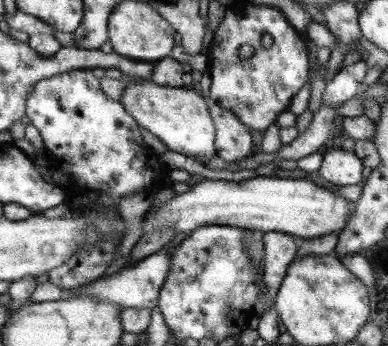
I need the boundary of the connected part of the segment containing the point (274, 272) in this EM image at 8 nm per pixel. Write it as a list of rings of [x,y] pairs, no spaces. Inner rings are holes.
[[[268,231],[262,236],[264,243],[264,282],[266,291],[255,303],[255,316],[259,317],[265,308],[268,308],[279,289],[281,280],[285,278],[285,272],[295,258],[298,242],[287,234]]]

